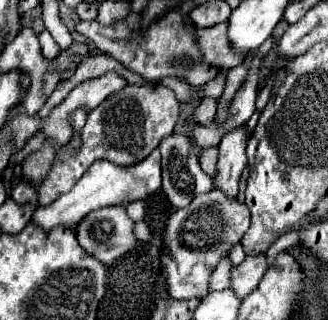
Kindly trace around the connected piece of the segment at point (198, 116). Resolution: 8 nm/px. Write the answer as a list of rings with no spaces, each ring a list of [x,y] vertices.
[[[211,97],[204,98],[194,113],[186,119],[185,125],[188,126],[190,123],[197,122],[200,125],[207,126],[213,121],[216,110],[217,100]]]

